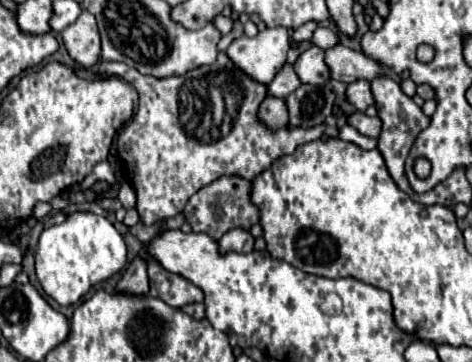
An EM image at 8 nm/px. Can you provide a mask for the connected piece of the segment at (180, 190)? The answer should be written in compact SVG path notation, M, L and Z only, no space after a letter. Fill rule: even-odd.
M235 21L233 31L221 37L215 63L197 67L181 77L157 79L153 75L141 75L125 63L99 63L101 77L129 81L139 95L135 115L117 133L115 145L127 167L129 183L135 189L139 215L145 225L179 215L193 193L223 175L239 175L251 181L275 159L291 155L295 147L315 141L321 135L336 137L338 134L338 128L324 123L308 129L281 127L271 131L257 121L257 109L267 97L267 85L251 79L227 57L227 47L241 29L243 25Z

